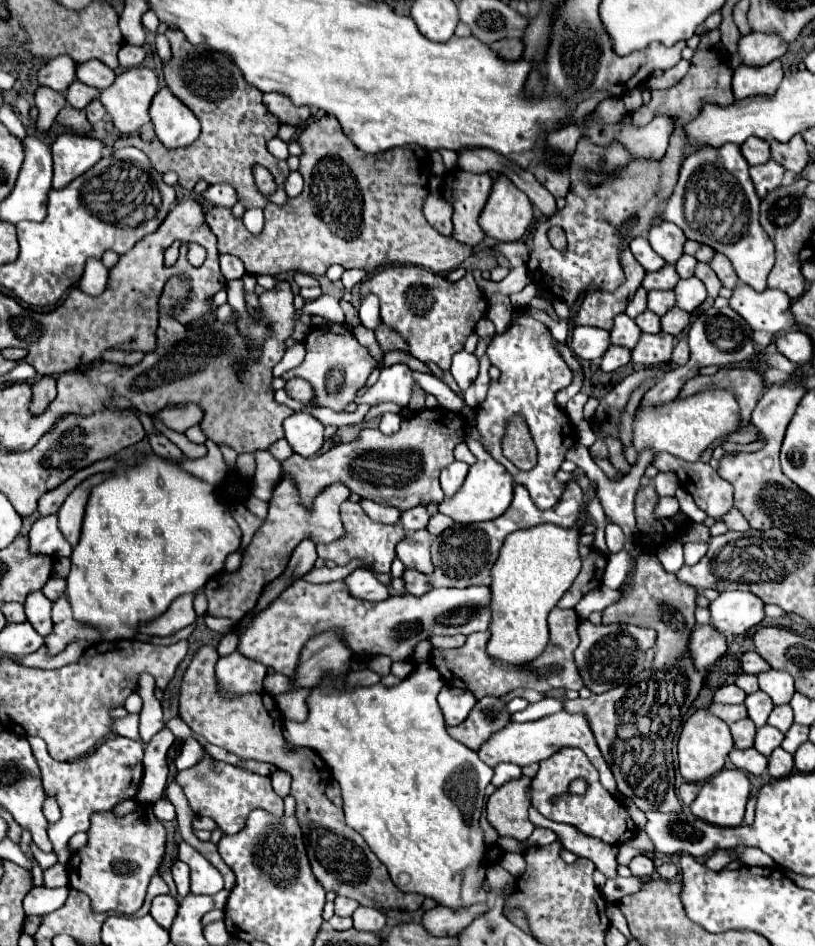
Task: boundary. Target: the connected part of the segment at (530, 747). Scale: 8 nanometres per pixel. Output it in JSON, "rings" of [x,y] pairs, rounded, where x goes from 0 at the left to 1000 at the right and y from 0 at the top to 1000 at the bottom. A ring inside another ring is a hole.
{"rings":[[[687,752],[685,756],[672,756],[670,760],[663,760],[663,762],[623,764],[618,771],[604,775],[601,781],[591,785],[591,790],[587,792],[587,798],[601,811],[609,811],[611,807],[631,807],[631,809],[643,811],[643,809],[650,809],[650,807],[667,804],[670,800],[675,800],[677,796],[682,796],[690,790],[709,790],[709,792],[714,792],[721,798],[724,807],[734,813],[739,830],[751,840],[761,840],[761,836],[756,832],[756,826],[753,826],[753,819],[751,819],[748,811],[744,809],[744,804],[739,802],[739,798],[734,794],[734,788],[729,783],[729,777],[726,777],[717,756],[699,756],[694,752]]]}

